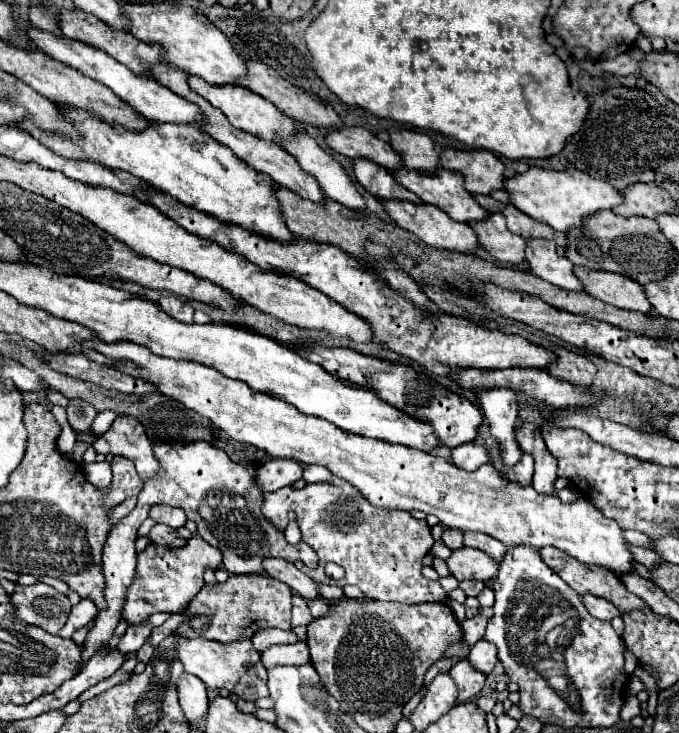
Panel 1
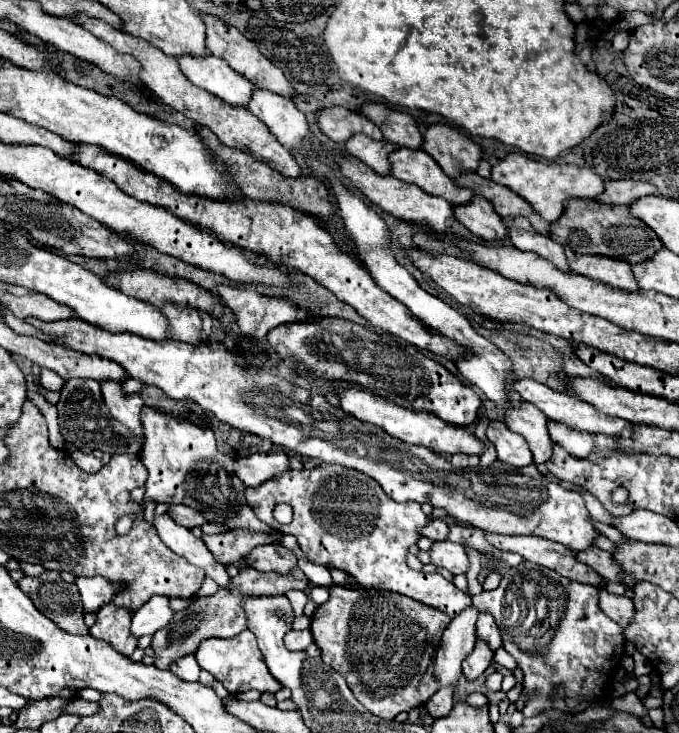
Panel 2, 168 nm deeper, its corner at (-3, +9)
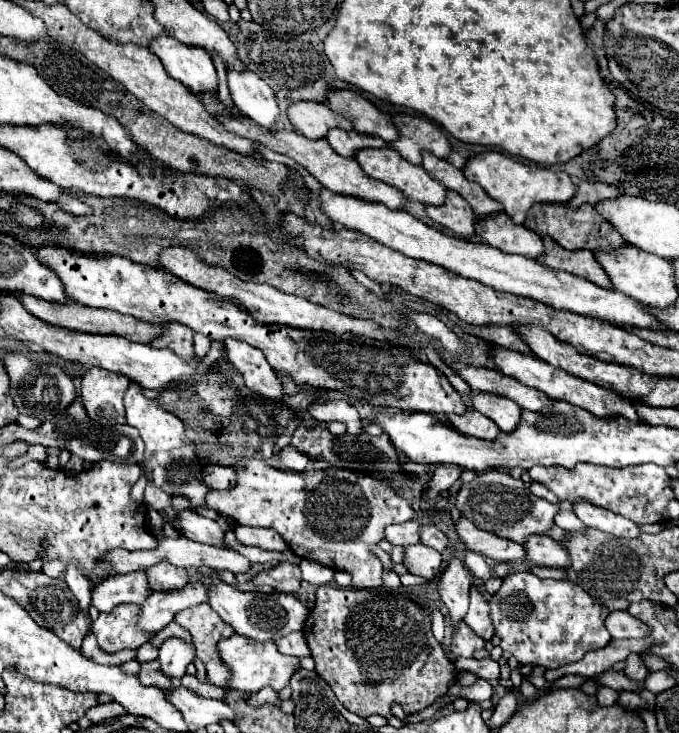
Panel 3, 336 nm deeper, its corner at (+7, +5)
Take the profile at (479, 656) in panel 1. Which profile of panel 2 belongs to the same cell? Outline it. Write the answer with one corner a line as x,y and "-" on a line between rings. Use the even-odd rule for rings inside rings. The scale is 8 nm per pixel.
480,613
478,617
478,625
476,625
476,635
484,641
490,643
492,649
498,649
502,645
502,639
500,639
500,629
498,625
494,623
494,617
490,613

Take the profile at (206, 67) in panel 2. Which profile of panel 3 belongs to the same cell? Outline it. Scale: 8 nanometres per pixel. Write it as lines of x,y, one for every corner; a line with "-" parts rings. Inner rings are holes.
156,37
150,51
162,61
170,77
180,81
192,93
208,93
218,89
214,63
204,49
188,47
174,37

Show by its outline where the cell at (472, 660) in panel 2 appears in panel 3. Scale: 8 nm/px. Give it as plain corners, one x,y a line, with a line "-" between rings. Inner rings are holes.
460,623
458,631
456,631
456,637
452,637
452,645
450,645
450,651
456,655
456,657
472,657
474,651
482,649
484,647
484,639
478,637
476,633
472,633
472,629
468,629
466,623

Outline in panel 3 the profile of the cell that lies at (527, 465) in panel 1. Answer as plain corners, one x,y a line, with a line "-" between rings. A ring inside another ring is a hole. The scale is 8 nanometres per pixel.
464,413
464,415
450,415
450,421
454,425
454,429
458,429
464,435
472,435
478,439
486,439
486,441
494,441
500,435
500,429
484,415
480,413

